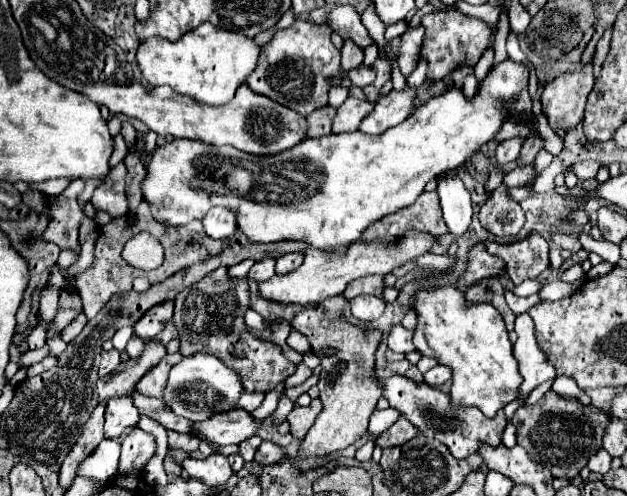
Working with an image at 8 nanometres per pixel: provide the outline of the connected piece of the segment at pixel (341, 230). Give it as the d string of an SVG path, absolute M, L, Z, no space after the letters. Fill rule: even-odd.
M508 57L482 79L482 85L478 87L474 97L466 97L462 89L452 87L446 93L432 97L428 103L420 105L414 115L404 119L400 125L386 129L382 135L372 137L370 133L356 131L332 133L320 139L308 137L296 147L272 157L248 157L246 153L228 145L216 147L184 137L172 139L162 147L154 149L152 159L148 161L148 175L142 183L142 193L144 199L150 203L152 215L164 225L186 225L190 221L203 219L212 205L226 205L236 211L240 231L252 241L268 243L296 239L306 241L308 245L318 249L344 251L352 241L360 239L360 235L372 221L412 205L430 179L436 179L460 167L482 145L494 141L508 115L506 103L514 101L524 89L528 89L528 77L530 67L526 63L516 63ZM236 173L250 173L252 181L236 181Z

